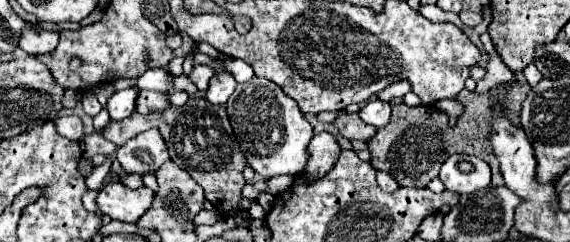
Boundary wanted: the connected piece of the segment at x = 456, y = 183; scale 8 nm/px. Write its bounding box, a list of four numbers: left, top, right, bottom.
[439,154,491,194]

